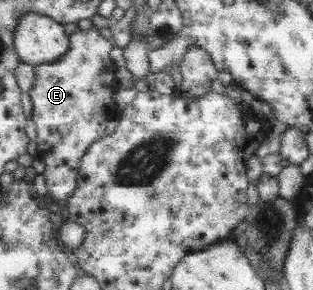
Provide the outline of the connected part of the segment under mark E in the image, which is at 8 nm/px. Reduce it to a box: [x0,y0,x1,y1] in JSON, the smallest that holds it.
[29,26,121,200]

